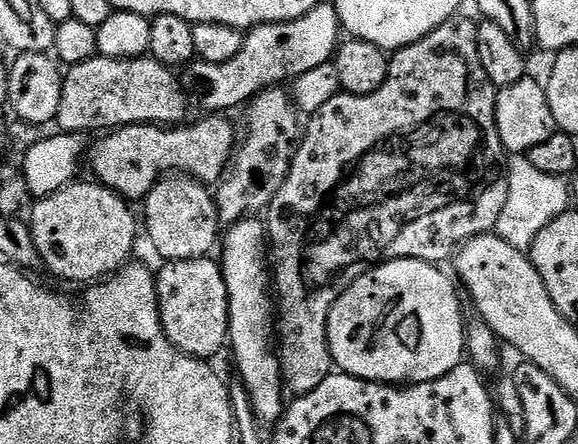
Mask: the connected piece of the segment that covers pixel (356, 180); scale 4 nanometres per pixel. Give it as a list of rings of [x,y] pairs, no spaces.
[[[455,16],[450,18],[444,24],[440,24],[440,28],[436,28],[432,32],[428,32],[428,36],[424,36],[420,40],[416,40],[412,44],[408,44],[403,50],[393,51],[390,58],[390,67],[388,68],[388,76],[384,80],[384,84],[380,84],[380,88],[376,88],[376,92],[371,94],[347,94],[339,92],[332,96],[330,100],[322,108],[314,114],[309,115],[308,123],[304,126],[304,133],[301,135],[300,141],[297,143],[294,158],[290,161],[290,175],[284,180],[284,184],[280,188],[280,192],[276,192],[276,196],[264,214],[266,223],[266,233],[268,235],[269,245],[272,247],[272,286],[276,291],[276,349],[278,358],[282,362],[282,378],[283,385],[287,391],[295,397],[302,397],[308,392],[315,391],[327,379],[329,374],[335,373],[336,367],[332,360],[332,352],[328,348],[328,316],[331,308],[336,304],[336,300],[340,300],[342,293],[350,287],[351,282],[355,282],[358,277],[366,273],[368,270],[374,269],[375,266],[381,266],[384,262],[395,262],[401,258],[411,258],[412,260],[420,260],[421,262],[433,262],[435,264],[446,264],[451,261],[461,250],[462,245],[468,240],[472,240],[481,234],[491,233],[497,227],[500,220],[500,212],[504,212],[504,204],[508,201],[508,176],[506,175],[506,164],[508,161],[508,151],[502,147],[500,140],[500,132],[496,128],[496,100],[498,99],[498,90],[492,84],[492,80],[488,80],[488,72],[484,72],[484,64],[480,64],[480,48],[478,47],[478,22],[475,19],[462,18],[463,16]]]

